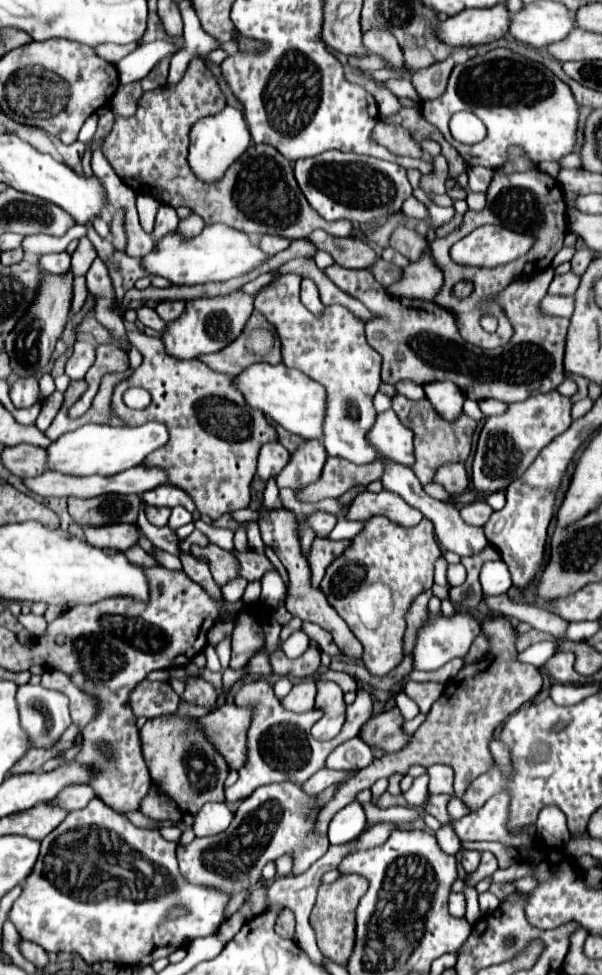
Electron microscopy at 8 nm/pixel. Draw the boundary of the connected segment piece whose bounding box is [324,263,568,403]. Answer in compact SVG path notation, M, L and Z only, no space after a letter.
M332 265L324 273L342 291L362 301L374 319L366 321L366 341L382 355L382 381L398 383L410 379L418 385L432 381L454 381L468 399L498 399L504 403L524 401L534 393L546 393L556 389L564 381L564 333L568 319L548 317L540 311L540 301L548 293L554 269L526 275L510 287L496 293L494 301L502 307L508 321L514 327L512 339L498 349L478 349L466 343L458 331L456 317L448 309L418 299L392 297L374 279L368 269L344 269Z

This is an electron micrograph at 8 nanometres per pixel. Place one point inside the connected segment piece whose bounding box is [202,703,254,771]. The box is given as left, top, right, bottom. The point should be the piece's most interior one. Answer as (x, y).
(229, 725)

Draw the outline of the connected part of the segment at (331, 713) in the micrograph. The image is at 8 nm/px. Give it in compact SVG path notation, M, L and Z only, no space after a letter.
M322 681L316 687L318 687L316 707L324 711L324 717L318 723L314 723L312 737L318 741L328 741L334 739L344 725L344 711L346 711L346 703L342 699L344 693L332 681Z

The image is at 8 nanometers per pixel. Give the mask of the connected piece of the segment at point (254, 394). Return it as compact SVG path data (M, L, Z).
M256 363L236 377L236 387L244 393L250 407L264 411L290 433L304 439L322 439L326 419L326 389L310 377L302 375L298 369L290 369L286 365Z

